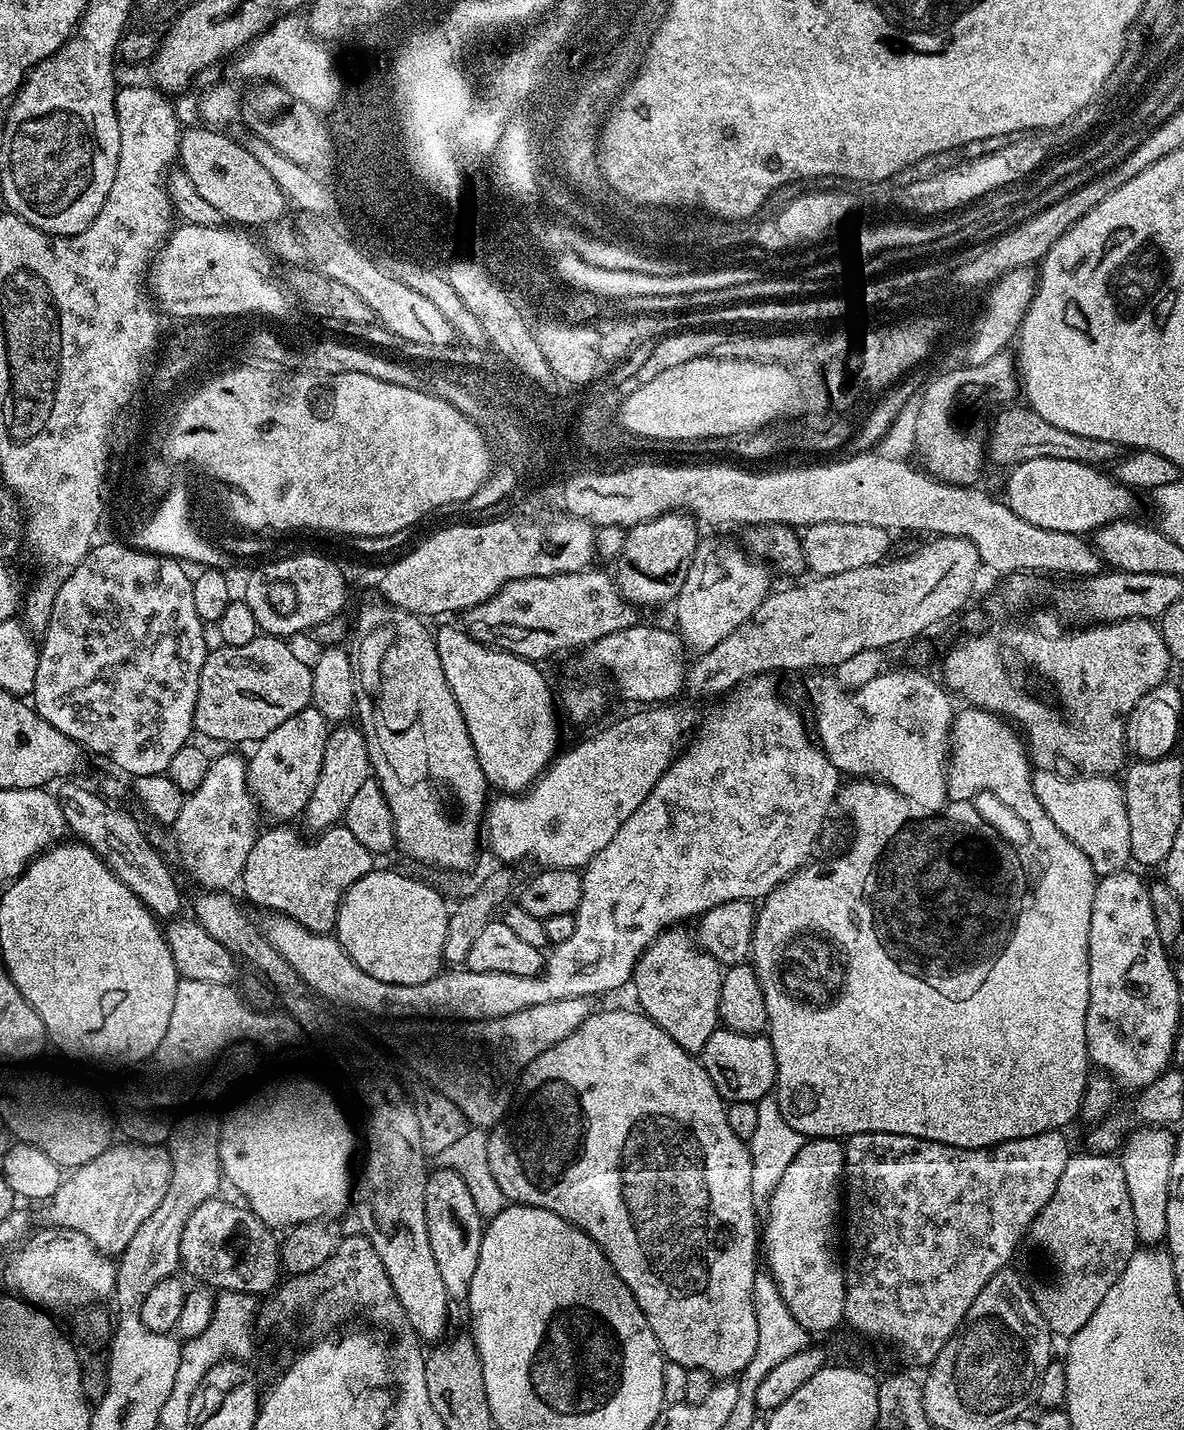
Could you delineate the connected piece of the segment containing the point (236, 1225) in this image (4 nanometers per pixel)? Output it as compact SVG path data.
M222 1198L210 1199L190 1214L185 1229L182 1230L180 1262L183 1271L188 1271L194 1279L201 1280L204 1283L201 1285L209 1289L249 1292L250 1295L260 1298L263 1297L263 1292L271 1293L282 1280L278 1240L277 1237L272 1237L275 1236L273 1229L266 1227L247 1207L236 1204Z

